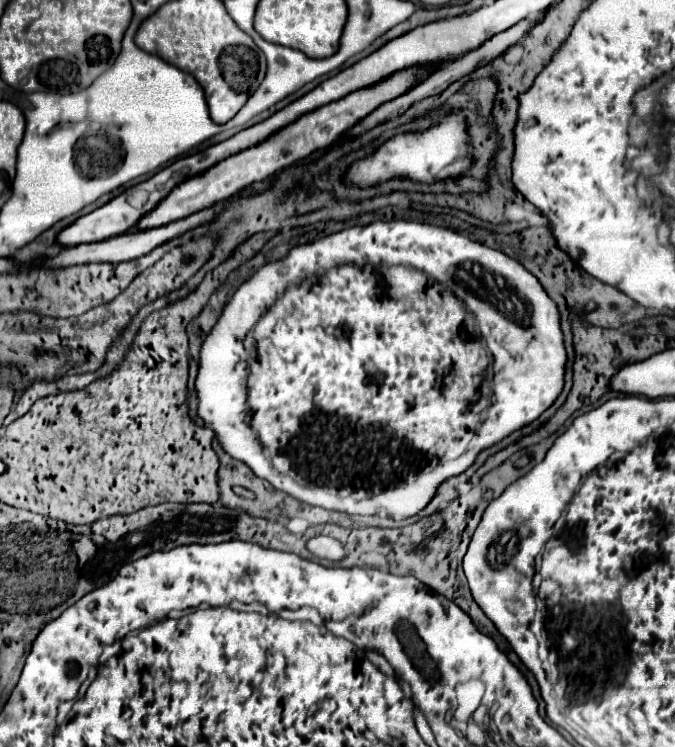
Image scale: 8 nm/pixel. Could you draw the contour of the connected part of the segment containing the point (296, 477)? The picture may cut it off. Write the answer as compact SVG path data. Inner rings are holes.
M406 220L372 222L364 228L358 228L358 226L348 228L338 234L316 240L312 244L296 246L290 250L290 254L286 258L282 258L278 262L270 262L270 264L262 266L260 270L256 270L256 274L236 290L236 294L232 296L230 304L226 304L226 308L222 310L220 320L216 322L216 326L212 328L212 332L208 334L208 338L202 344L202 350L200 350L200 372L196 378L198 414L204 422L212 424L212 430L216 432L222 448L232 458L248 464L256 476L268 480L274 488L284 490L286 494L290 494L306 504L312 504L312 500L316 500L316 488L324 488L324 508L326 510L338 510L338 512L348 512L348 514L376 514L380 510L386 510L386 516L408 518L408 516L414 516L418 510L422 510L432 500L436 488L446 478L464 472L474 462L474 456L482 448L492 446L494 442L502 440L510 432L536 420L560 394L560 390L564 386L564 364L566 364L566 350L564 350L562 332L560 332L560 324L558 324L556 304L548 298L548 294L544 292L540 282L520 262L508 258L506 254L502 254L498 250L492 250L478 242L472 242L470 238L460 236L446 228L420 224L420 222L406 222ZM422 272L440 272L440 284L444 284L444 288L448 288L448 292L452 292L452 294L441 295L439 284L428 282L428 278ZM320 274L324 274L324 276L318 278L316 284L308 284L308 280L312 280L312 276L320 276ZM466 314L476 316L476 326L478 326L482 340L472 338L470 334L464 334L466 332L464 330ZM506 320L510 322L510 326L504 324ZM250 330L252 330L252 350L248 352L248 362L246 362L246 350L244 350L242 340L246 338L246 334ZM244 380L248 380L248 396L246 396L248 422L244 416ZM494 392L498 392L498 414L488 410L492 404ZM260 442L266 448L266 454L270 458L264 456L264 448L260 448ZM428 460L434 460L434 462L453 461L436 464L436 468L424 468L428 464ZM408 472L416 472L416 476L408 476L408 480L404 480L404 476Z

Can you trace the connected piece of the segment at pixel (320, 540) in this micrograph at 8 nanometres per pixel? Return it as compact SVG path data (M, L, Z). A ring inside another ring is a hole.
M316 536L316 538L310 538L306 542L306 548L318 556L318 558L326 558L326 560L342 560L344 558L344 548L338 540L330 538L330 536Z

